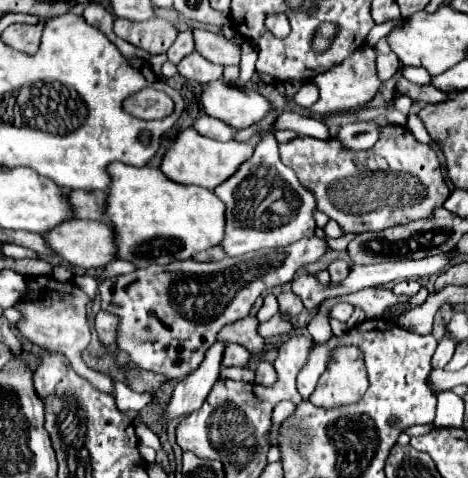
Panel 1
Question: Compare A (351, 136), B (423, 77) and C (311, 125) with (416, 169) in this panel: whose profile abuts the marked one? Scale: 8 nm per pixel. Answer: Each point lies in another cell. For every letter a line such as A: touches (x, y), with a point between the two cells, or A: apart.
A: touches (357, 149)
B: apart
C: touches (313, 136)

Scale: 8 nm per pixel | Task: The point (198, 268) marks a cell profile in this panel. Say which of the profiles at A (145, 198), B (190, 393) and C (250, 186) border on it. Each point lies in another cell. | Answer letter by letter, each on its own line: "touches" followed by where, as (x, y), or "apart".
A: touches (165, 263)
B: touches (199, 363)
C: touches (271, 247)

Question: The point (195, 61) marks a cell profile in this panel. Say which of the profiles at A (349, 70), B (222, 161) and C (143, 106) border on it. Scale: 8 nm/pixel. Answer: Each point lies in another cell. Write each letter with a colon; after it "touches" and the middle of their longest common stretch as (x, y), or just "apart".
A: apart
B: apart
C: apart

